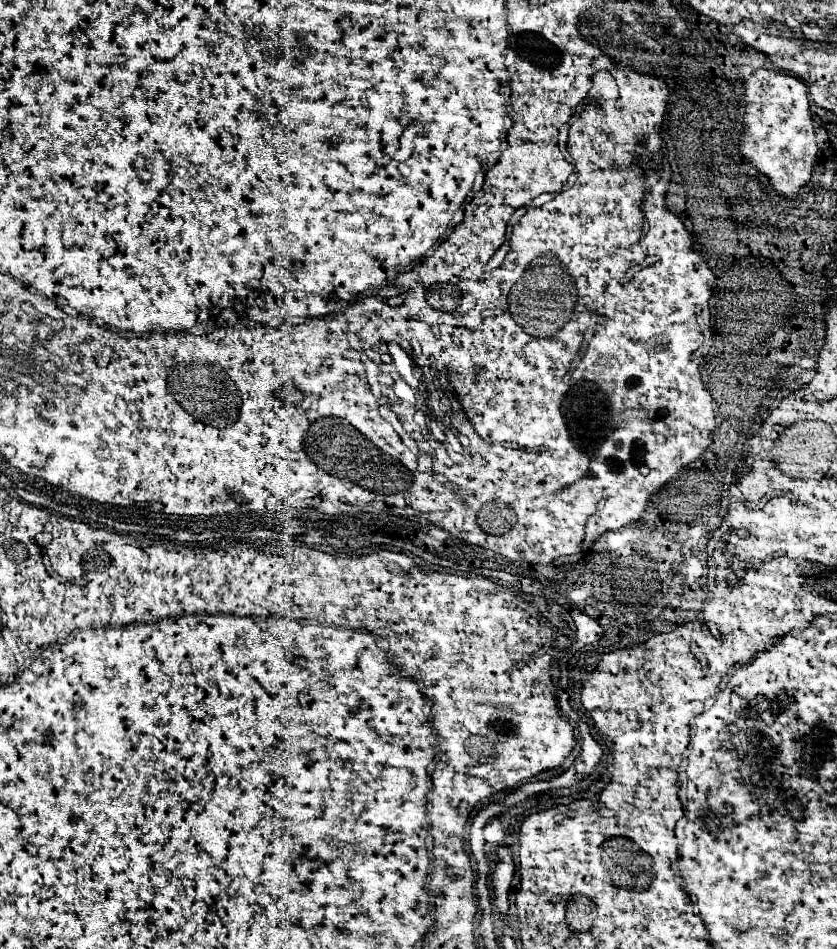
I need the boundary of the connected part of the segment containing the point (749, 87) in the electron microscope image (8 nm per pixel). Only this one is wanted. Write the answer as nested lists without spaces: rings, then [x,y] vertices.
[[[759,68],[741,78],[745,88],[745,130],[739,136],[739,152],[747,162],[763,174],[775,192],[787,200],[809,184],[813,166],[819,162],[819,146],[809,110],[807,86],[787,72]]]

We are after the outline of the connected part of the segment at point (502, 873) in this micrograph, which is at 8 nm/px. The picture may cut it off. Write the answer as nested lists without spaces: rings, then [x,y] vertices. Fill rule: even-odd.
[[[501,846],[499,848],[499,864],[493,872],[493,888],[495,888],[495,904],[501,910],[501,914],[507,912],[509,908],[509,900],[507,900],[507,892],[509,892],[509,884],[513,880],[515,874],[515,864],[511,858],[511,850]]]

